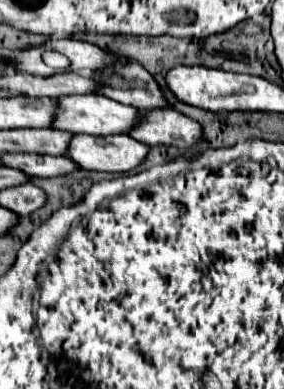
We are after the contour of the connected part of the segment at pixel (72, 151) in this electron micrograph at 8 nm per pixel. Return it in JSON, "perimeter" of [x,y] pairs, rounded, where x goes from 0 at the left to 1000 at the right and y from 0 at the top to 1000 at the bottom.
{"perimeter":[[[268,347],[232,398],[310,440],[451,445],[472,440],[521,404],[521,393],[528,378],[458,347]]]}

